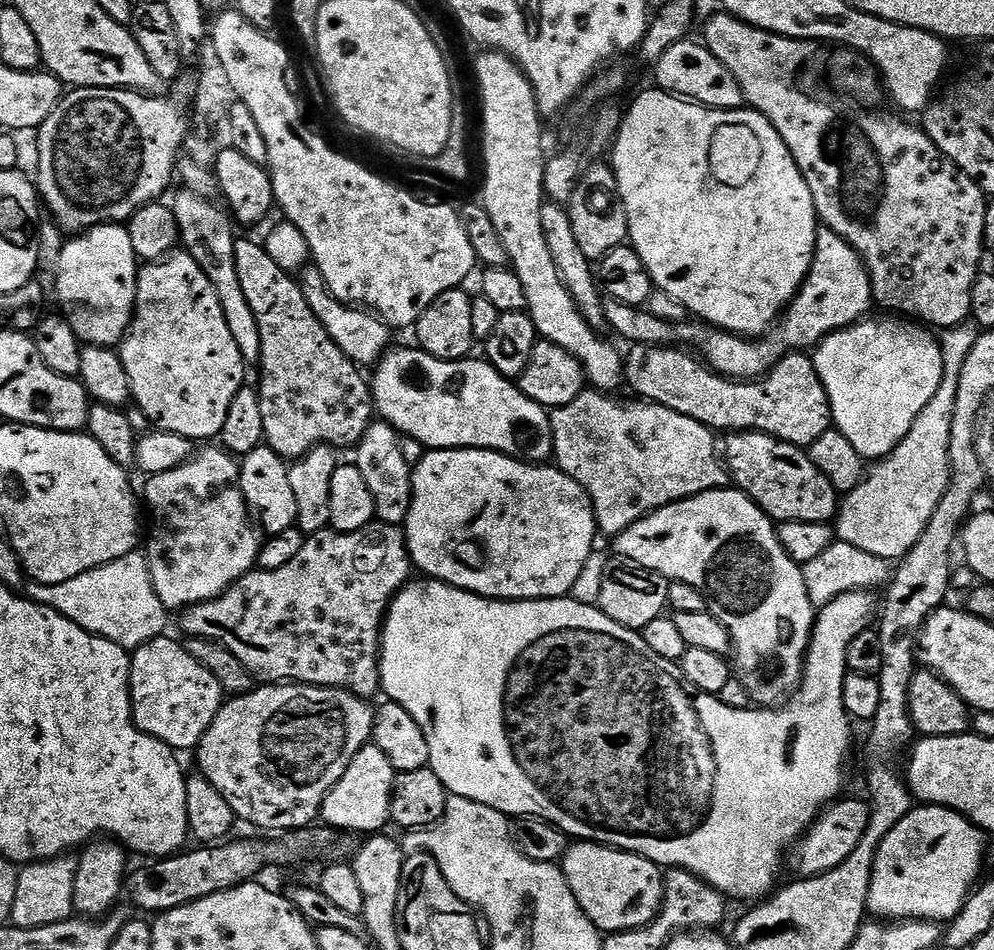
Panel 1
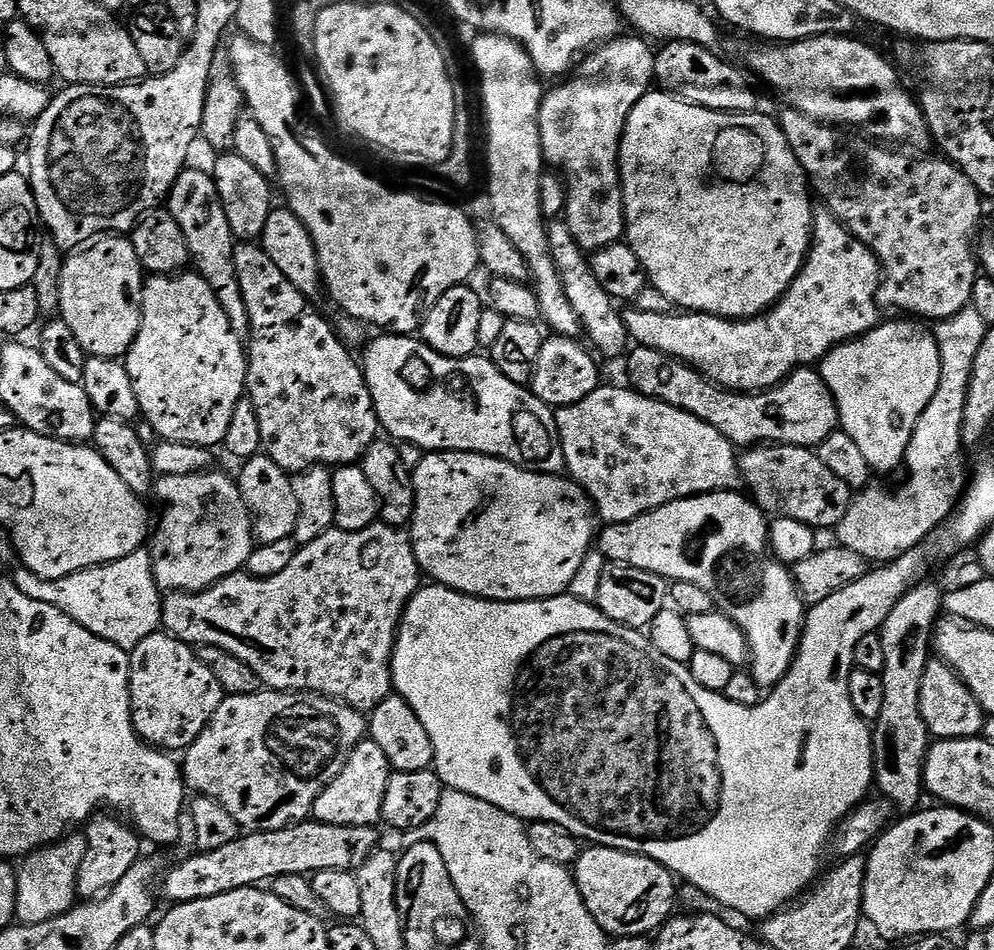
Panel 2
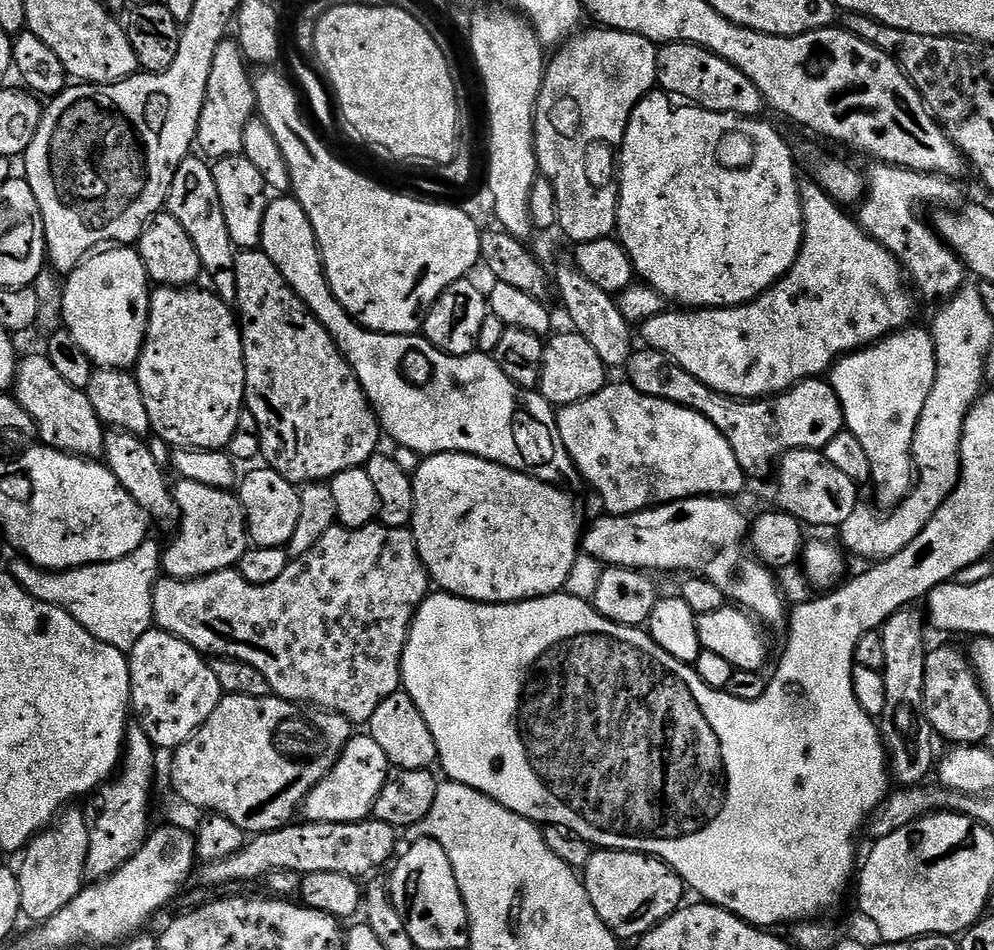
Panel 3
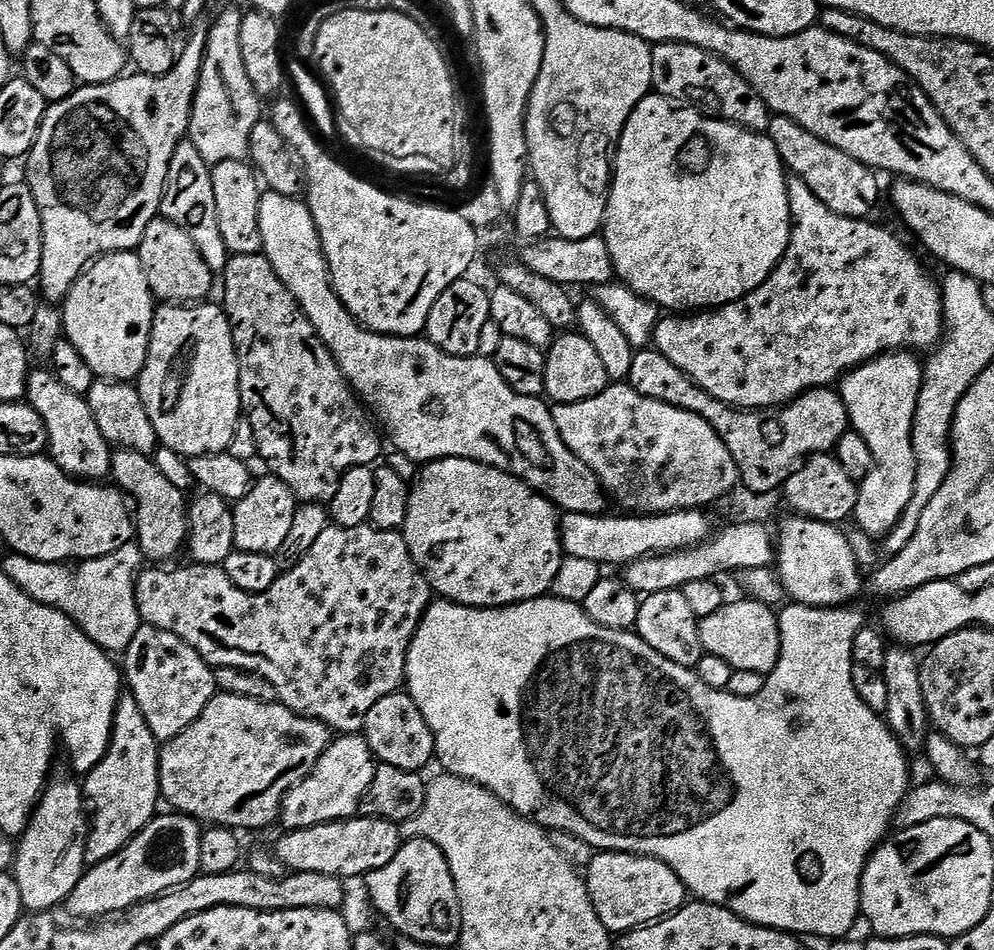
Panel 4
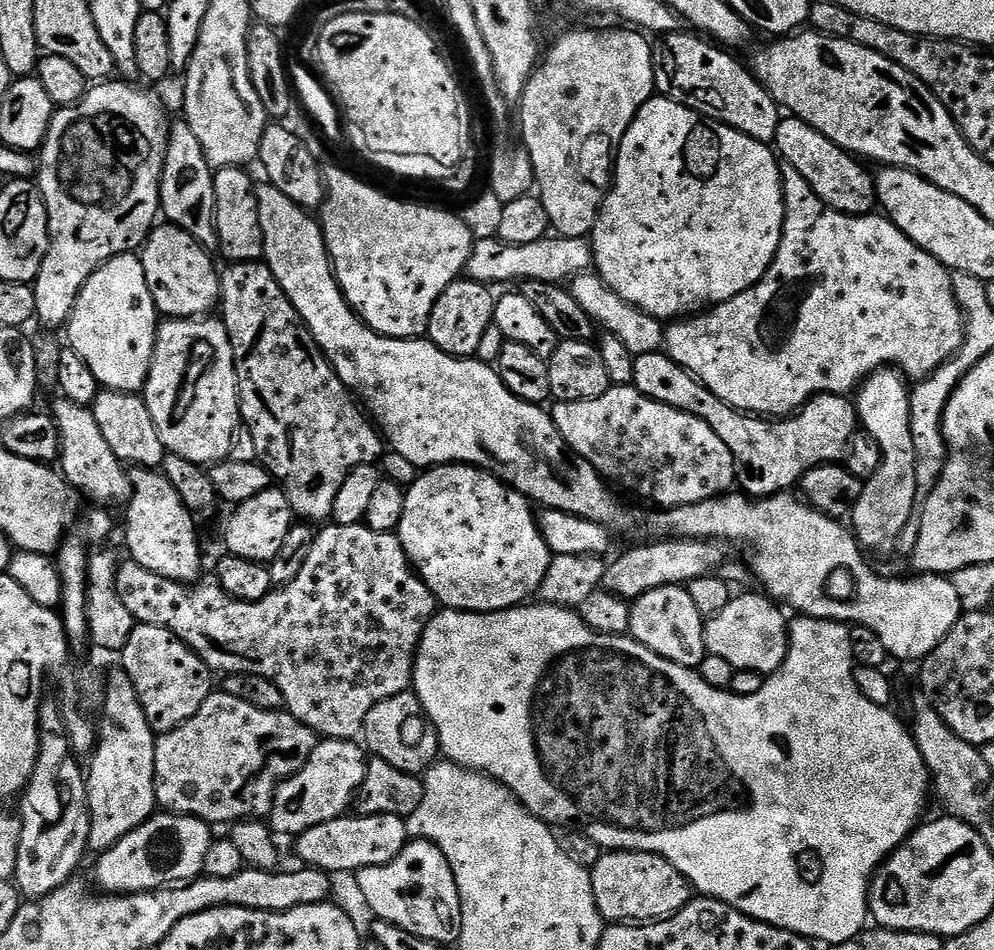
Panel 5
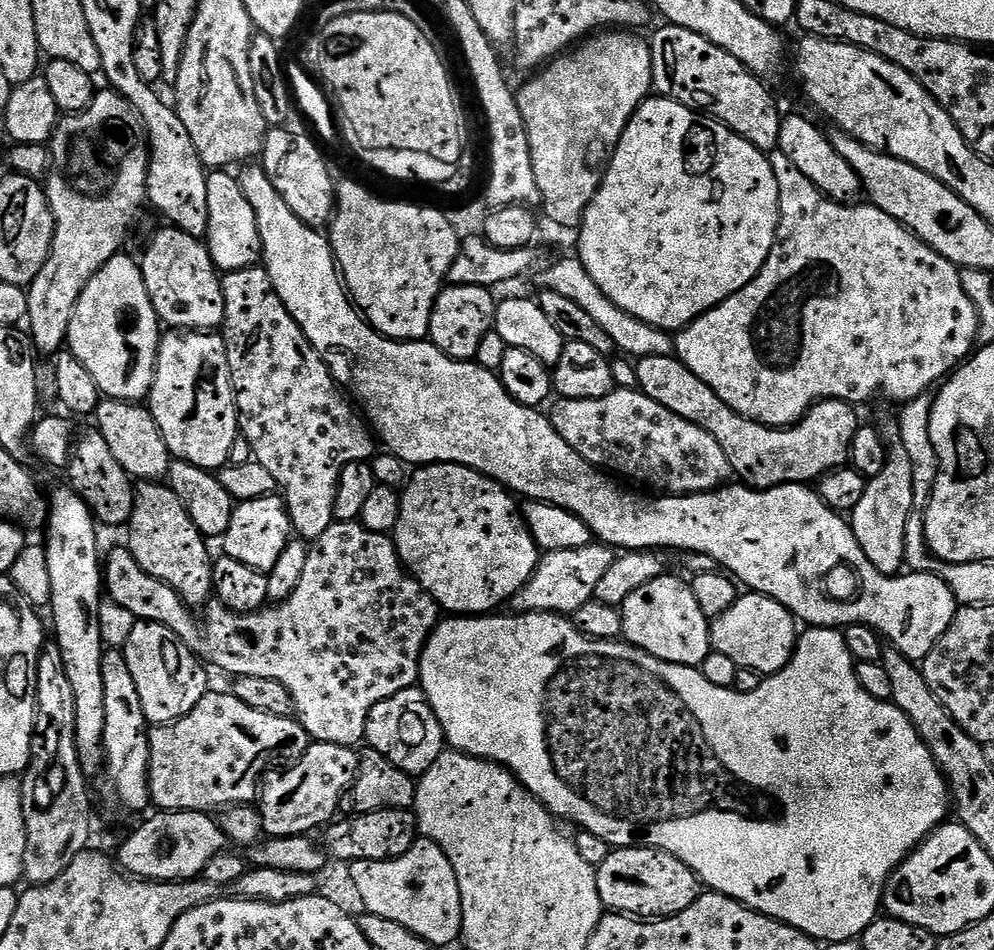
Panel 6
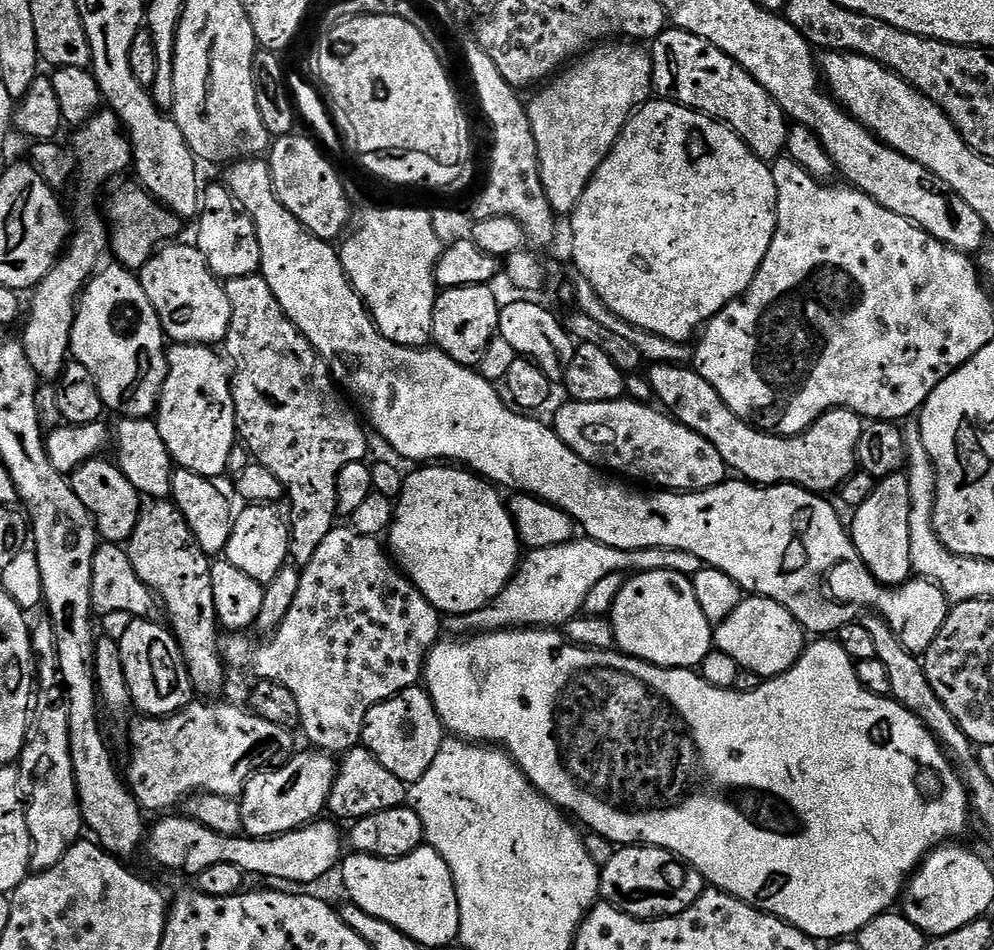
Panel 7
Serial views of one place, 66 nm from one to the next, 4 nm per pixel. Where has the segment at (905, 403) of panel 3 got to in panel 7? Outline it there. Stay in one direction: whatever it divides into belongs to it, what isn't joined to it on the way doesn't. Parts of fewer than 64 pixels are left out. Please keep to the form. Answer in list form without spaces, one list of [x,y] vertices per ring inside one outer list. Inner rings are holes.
[[[903,471],[890,474],[886,479],[879,481],[874,494],[870,494],[870,498],[866,498],[866,502],[862,502],[862,506],[855,509],[853,516],[856,517],[853,518],[852,524],[850,520],[854,546],[858,554],[862,554],[862,562],[866,562],[870,574],[874,574],[879,584],[906,584],[913,575],[910,562],[913,491],[913,481]]]

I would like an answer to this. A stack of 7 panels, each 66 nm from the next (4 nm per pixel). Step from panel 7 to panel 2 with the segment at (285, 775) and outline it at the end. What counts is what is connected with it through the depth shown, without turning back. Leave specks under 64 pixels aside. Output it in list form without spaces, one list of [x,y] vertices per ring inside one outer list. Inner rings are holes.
[[[372,739],[361,740],[359,746],[352,752],[352,757],[346,762],[346,766],[338,774],[338,778],[334,778],[316,800],[315,819],[321,824],[334,826],[371,828],[379,825],[382,820],[382,804],[393,771],[386,754],[382,754],[382,750]]]

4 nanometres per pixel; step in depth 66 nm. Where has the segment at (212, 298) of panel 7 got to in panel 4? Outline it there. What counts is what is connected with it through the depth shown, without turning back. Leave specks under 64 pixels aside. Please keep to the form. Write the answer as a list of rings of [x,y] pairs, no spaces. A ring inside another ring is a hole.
[[[157,218],[146,226],[146,234],[142,234],[142,242],[138,249],[138,255],[142,262],[142,270],[146,270],[146,282],[150,286],[153,297],[157,301],[166,304],[199,304],[207,301],[212,292],[212,280],[214,273],[206,261],[202,259],[202,253],[198,246],[194,246],[190,234],[174,226],[174,222],[163,218]]]

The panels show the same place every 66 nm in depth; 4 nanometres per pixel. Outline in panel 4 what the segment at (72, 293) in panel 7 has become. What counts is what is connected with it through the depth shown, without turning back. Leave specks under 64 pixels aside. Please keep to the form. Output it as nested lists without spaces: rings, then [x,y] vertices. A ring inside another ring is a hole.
[[[202,26],[187,40],[188,37],[179,49],[176,64],[172,67],[170,74],[165,76],[125,74],[119,80],[111,80],[105,84],[85,84],[77,87],[76,91],[70,94],[70,98],[66,98],[57,104],[49,104],[48,111],[44,113],[44,121],[38,130],[38,138],[26,157],[26,163],[28,163],[26,183],[28,189],[34,194],[34,202],[38,206],[38,214],[42,218],[42,262],[40,263],[38,290],[47,303],[57,306],[63,305],[65,298],[74,286],[74,282],[78,282],[78,278],[84,275],[88,265],[93,264],[100,257],[108,256],[111,252],[131,252],[139,249],[142,234],[146,234],[146,226],[150,226],[150,222],[160,216],[160,203],[164,197],[164,187],[168,181],[170,158],[174,158],[174,150],[178,150],[181,140],[185,139],[188,134],[188,123],[192,113],[194,94],[196,93],[202,62],[206,54],[208,28]]]

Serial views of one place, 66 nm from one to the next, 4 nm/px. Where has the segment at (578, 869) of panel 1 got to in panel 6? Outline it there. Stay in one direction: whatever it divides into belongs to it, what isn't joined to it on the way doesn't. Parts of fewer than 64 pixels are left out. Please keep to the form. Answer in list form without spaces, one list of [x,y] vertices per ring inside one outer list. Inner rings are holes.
[[[617,848],[609,851],[606,862],[602,862],[602,866],[596,869],[596,881],[605,909],[633,918],[667,918],[684,912],[686,906],[693,904],[702,895],[702,885],[694,870],[674,858],[674,854],[657,848]]]

